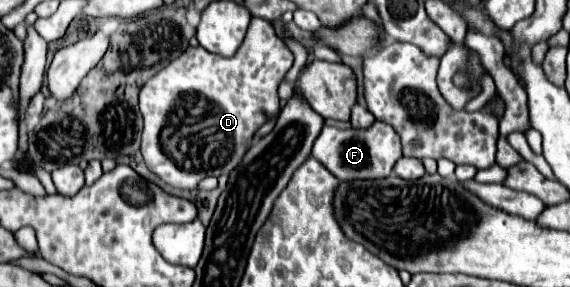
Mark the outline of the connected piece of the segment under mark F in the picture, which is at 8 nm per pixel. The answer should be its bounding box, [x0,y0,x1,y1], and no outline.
[312,122,402,180]

